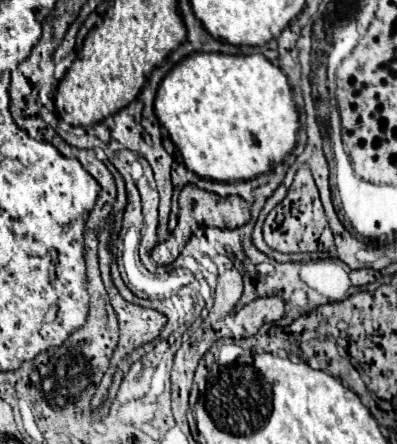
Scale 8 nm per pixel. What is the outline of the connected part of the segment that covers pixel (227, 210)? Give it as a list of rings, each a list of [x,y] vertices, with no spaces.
[[[186,184],[180,192],[180,216],[192,218],[200,228],[240,228],[250,220],[250,208],[240,196],[218,196],[194,184]]]

